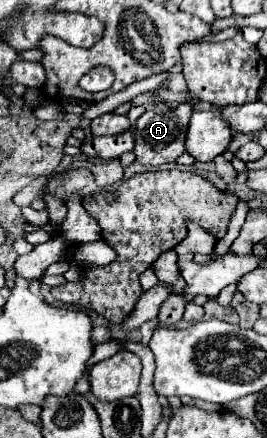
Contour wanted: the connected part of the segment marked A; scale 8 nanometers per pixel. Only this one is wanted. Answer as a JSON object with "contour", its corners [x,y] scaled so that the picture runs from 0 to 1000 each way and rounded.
{"contour":[[[577,237],[547,251],[502,292],[502,352],[509,370],[562,384],[599,384],[614,374],[659,370],[689,347],[689,315],[704,311],[704,274],[719,269],[719,247],[704,237],[667,237],[659,247],[614,247],[614,237]]]}

